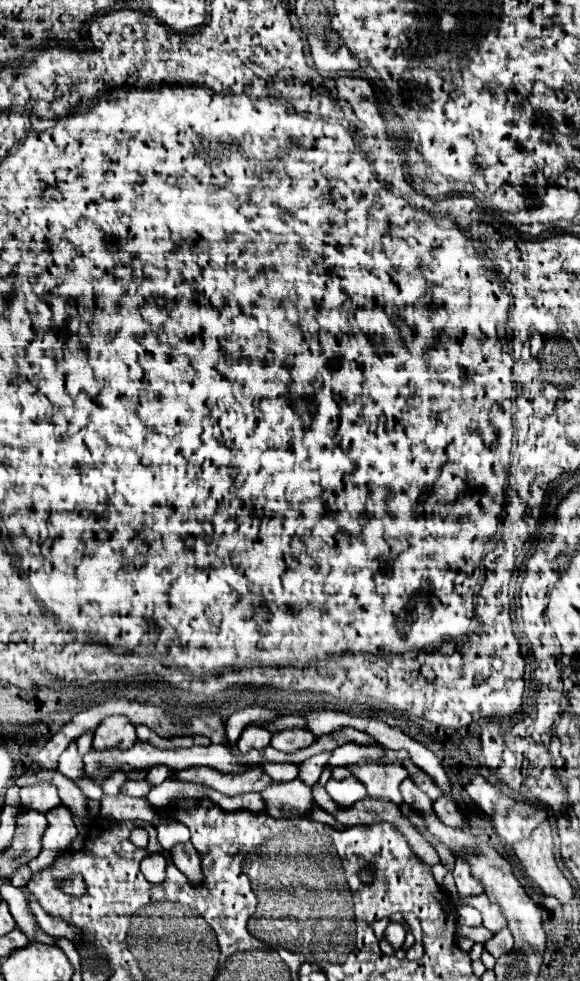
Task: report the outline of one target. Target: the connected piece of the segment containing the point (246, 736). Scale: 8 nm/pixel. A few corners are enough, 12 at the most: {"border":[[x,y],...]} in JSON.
{"border":[[259,724],[243,730],[241,752],[263,750],[271,744],[271,732]]}

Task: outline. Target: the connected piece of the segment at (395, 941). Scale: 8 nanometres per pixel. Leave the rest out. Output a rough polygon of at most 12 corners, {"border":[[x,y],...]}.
{"border":[[391,922],[384,936],[396,951],[403,946],[406,932]]}

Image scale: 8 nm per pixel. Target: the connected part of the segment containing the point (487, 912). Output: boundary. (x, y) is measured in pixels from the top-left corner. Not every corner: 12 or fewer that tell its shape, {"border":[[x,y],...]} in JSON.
{"border":[[485,894],[463,898],[463,906],[477,908],[483,926],[499,932],[507,926],[497,904]]}

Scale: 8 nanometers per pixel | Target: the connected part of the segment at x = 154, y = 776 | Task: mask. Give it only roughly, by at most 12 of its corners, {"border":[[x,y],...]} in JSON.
{"border":[[165,764],[149,768],[145,780],[151,786],[159,786],[169,776]]}

